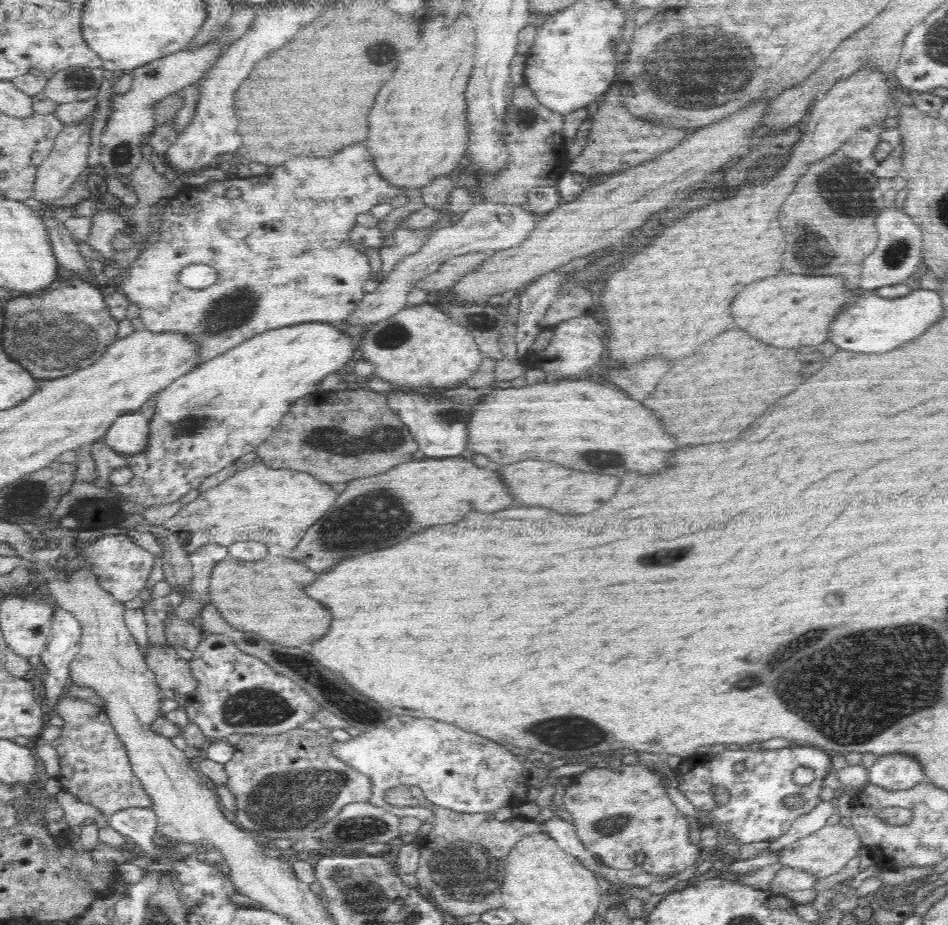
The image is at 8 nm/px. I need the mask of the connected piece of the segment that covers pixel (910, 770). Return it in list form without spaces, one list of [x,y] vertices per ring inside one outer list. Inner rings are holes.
[[[895,753],[878,757],[878,761],[868,769],[868,783],[896,792],[930,781],[924,775],[922,766],[916,758],[904,753]]]

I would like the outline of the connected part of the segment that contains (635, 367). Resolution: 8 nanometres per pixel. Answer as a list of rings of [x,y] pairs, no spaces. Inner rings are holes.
[[[650,358],[646,364],[628,364],[618,366],[606,372],[606,380],[628,392],[632,400],[644,400],[662,376],[668,372],[670,364],[664,358]]]

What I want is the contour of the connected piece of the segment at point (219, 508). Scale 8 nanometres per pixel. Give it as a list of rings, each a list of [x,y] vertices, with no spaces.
[[[252,466],[242,472],[236,472],[226,482],[211,486],[210,490],[200,493],[195,500],[181,506],[173,517],[164,521],[163,526],[178,535],[180,543],[188,553],[196,552],[206,544],[228,547],[241,541],[256,540],[266,544],[270,554],[286,556],[302,540],[304,532],[334,504],[336,498],[338,494],[328,484],[312,478],[310,474],[300,474],[294,470],[272,470],[272,467],[266,468],[266,466]]]

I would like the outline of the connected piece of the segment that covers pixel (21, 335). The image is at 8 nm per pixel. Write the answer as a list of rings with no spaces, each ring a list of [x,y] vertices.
[[[76,277],[65,279],[54,290],[12,298],[3,314],[3,351],[40,380],[54,380],[92,366],[116,340],[119,329],[104,300],[99,283]]]

